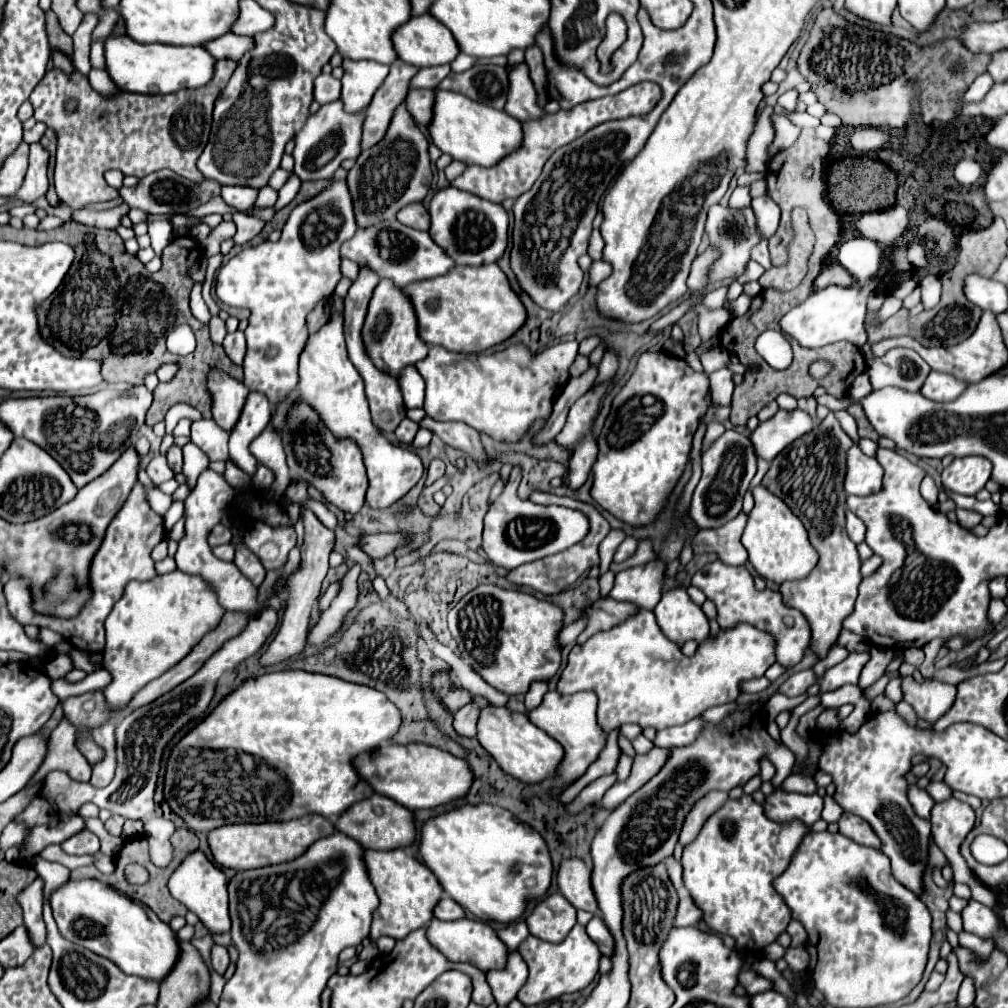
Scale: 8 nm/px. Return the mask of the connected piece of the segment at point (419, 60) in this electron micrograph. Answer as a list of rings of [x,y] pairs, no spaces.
[[[431,14],[411,18],[391,36],[397,58],[411,66],[441,66],[451,64],[459,54],[457,42],[449,28],[437,22]]]

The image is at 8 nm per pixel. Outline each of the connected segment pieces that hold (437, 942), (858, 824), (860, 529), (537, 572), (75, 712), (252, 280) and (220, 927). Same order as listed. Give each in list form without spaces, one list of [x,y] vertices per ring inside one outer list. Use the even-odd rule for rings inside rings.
[[[431,918],[427,924],[427,940],[433,948],[437,948],[451,962],[467,962],[467,964],[477,966],[483,972],[499,970],[501,966],[505,966],[505,958],[507,958],[505,944],[497,938],[495,930],[481,920],[461,918],[461,920],[453,920],[453,922],[443,922],[443,920]]]
[[[843,812],[841,818],[839,818],[839,822],[837,822],[837,826],[839,826],[841,834],[845,834],[847,838],[851,838],[857,844],[871,846],[871,848],[879,848],[881,846],[879,838],[873,834],[871,826],[863,818],[859,818],[859,816]]]
[[[847,510],[847,524],[845,524],[845,528],[847,528],[847,536],[855,544],[865,540],[865,524],[857,516],[853,516],[853,512],[849,512],[849,510]]]
[[[533,492],[531,500],[535,504],[543,504],[543,506],[557,504],[557,506],[565,506],[565,508],[571,508],[571,510],[581,510],[587,516],[587,520],[589,520],[589,532],[587,532],[587,536],[581,542],[577,542],[577,546],[571,546],[569,550],[561,552],[559,556],[549,556],[549,558],[541,558],[537,562],[519,566],[517,570],[511,570],[509,576],[507,576],[507,580],[513,582],[513,584],[529,586],[529,588],[535,588],[535,590],[539,590],[543,594],[557,594],[563,588],[567,588],[569,584],[573,584],[585,570],[591,570],[593,566],[599,564],[599,544],[609,534],[611,528],[609,528],[607,520],[591,504],[585,504],[585,502],[579,502],[579,500],[573,500],[573,498],[561,498],[561,496],[547,494],[547,492]]]
[[[89,692],[83,696],[71,696],[63,702],[65,716],[77,726],[77,746],[85,754],[90,764],[96,764],[103,758],[103,750],[89,738],[89,730],[93,726],[101,726],[101,722],[111,722],[119,718],[119,712],[111,712],[105,706],[103,692]]]
[[[331,180],[323,192],[293,208],[287,224],[283,226],[283,234],[277,242],[265,240],[257,246],[245,248],[219,270],[215,284],[219,300],[223,298],[227,306],[241,306],[251,310],[249,326],[245,328],[247,336],[247,356],[243,364],[245,386],[249,390],[261,390],[271,400],[273,406],[281,402],[281,398],[289,394],[289,390],[297,388],[297,362],[309,338],[307,314],[317,306],[317,302],[327,300],[333,294],[337,282],[341,280],[339,248],[345,240],[349,240],[355,234],[355,230],[357,224],[347,180]]]
[[[195,850],[179,864],[179,868],[169,878],[169,892],[189,912],[197,914],[197,918],[211,934],[229,932],[231,918],[229,918],[229,906],[227,906],[227,878],[221,872],[221,868],[217,868],[213,862],[205,858],[201,850]]]

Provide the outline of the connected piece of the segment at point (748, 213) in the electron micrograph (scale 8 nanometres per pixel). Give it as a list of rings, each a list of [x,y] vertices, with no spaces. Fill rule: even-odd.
[[[711,206],[709,208],[709,218],[707,218],[707,234],[709,234],[709,240],[713,246],[721,248],[721,258],[713,264],[711,268],[711,278],[709,282],[713,280],[721,280],[721,278],[739,278],[739,274],[743,272],[745,264],[749,262],[749,250],[751,246],[755,246],[761,238],[757,236],[755,232],[755,216],[753,216],[753,210],[747,208],[747,210],[731,210],[729,206]]]

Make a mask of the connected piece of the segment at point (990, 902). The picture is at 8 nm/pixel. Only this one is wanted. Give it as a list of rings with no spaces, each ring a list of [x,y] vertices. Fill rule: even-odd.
[[[949,798],[949,800],[939,802],[939,804],[933,806],[929,822],[931,822],[931,838],[933,838],[933,842],[941,848],[941,852],[947,856],[947,860],[949,860],[949,864],[953,868],[954,882],[965,882],[970,887],[973,899],[983,905],[993,907],[997,901],[997,897],[988,889],[978,884],[974,878],[971,878],[971,870],[969,866],[965,866],[965,860],[961,860],[961,854],[959,854],[961,842],[965,840],[965,836],[969,834],[969,830],[975,824],[975,812],[973,812],[973,808],[969,804],[957,800],[957,798]]]

